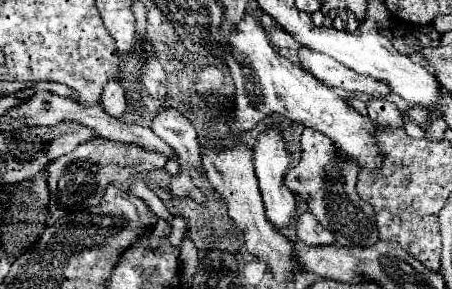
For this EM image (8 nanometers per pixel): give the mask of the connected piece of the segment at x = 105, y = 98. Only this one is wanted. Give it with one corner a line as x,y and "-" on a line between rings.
119,78
107,82
107,86
103,90
103,96
101,96
101,102
103,102
103,108
111,116
117,116
117,118
123,116
123,112
127,108
127,98
125,98
125,90
123,90

